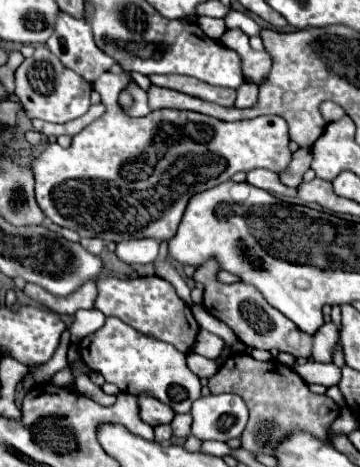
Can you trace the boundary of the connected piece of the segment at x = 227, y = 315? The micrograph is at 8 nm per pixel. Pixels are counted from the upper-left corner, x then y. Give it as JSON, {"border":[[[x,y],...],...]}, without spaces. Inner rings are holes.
{"border":[[[208,259],[208,263],[200,265],[194,273],[194,281],[200,281],[204,285],[204,307],[210,315],[226,323],[232,331],[236,331],[236,337],[254,349],[278,349],[286,351],[294,357],[304,357],[310,359],[312,351],[312,337],[308,333],[302,333],[288,317],[284,317],[280,311],[272,309],[272,305],[256,291],[256,287],[250,287],[248,283],[232,283],[226,285],[218,281],[218,263],[216,259]]]}

